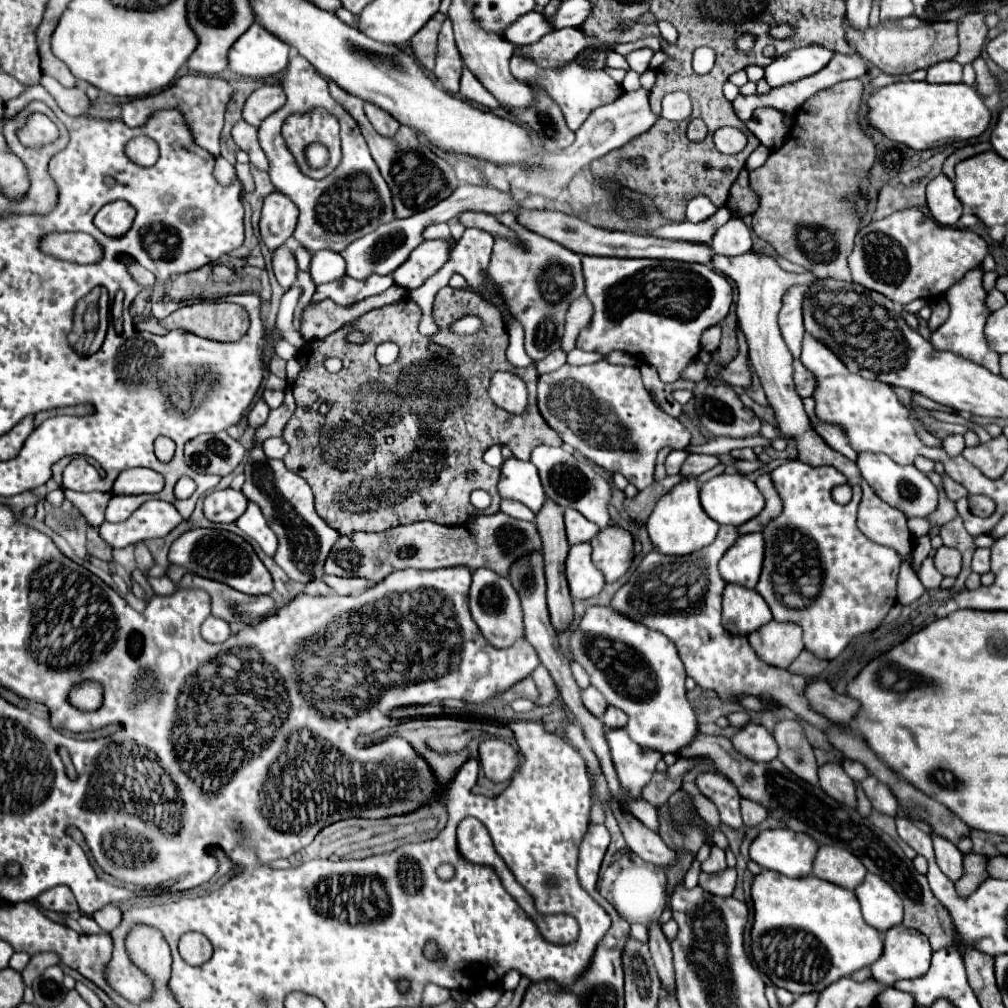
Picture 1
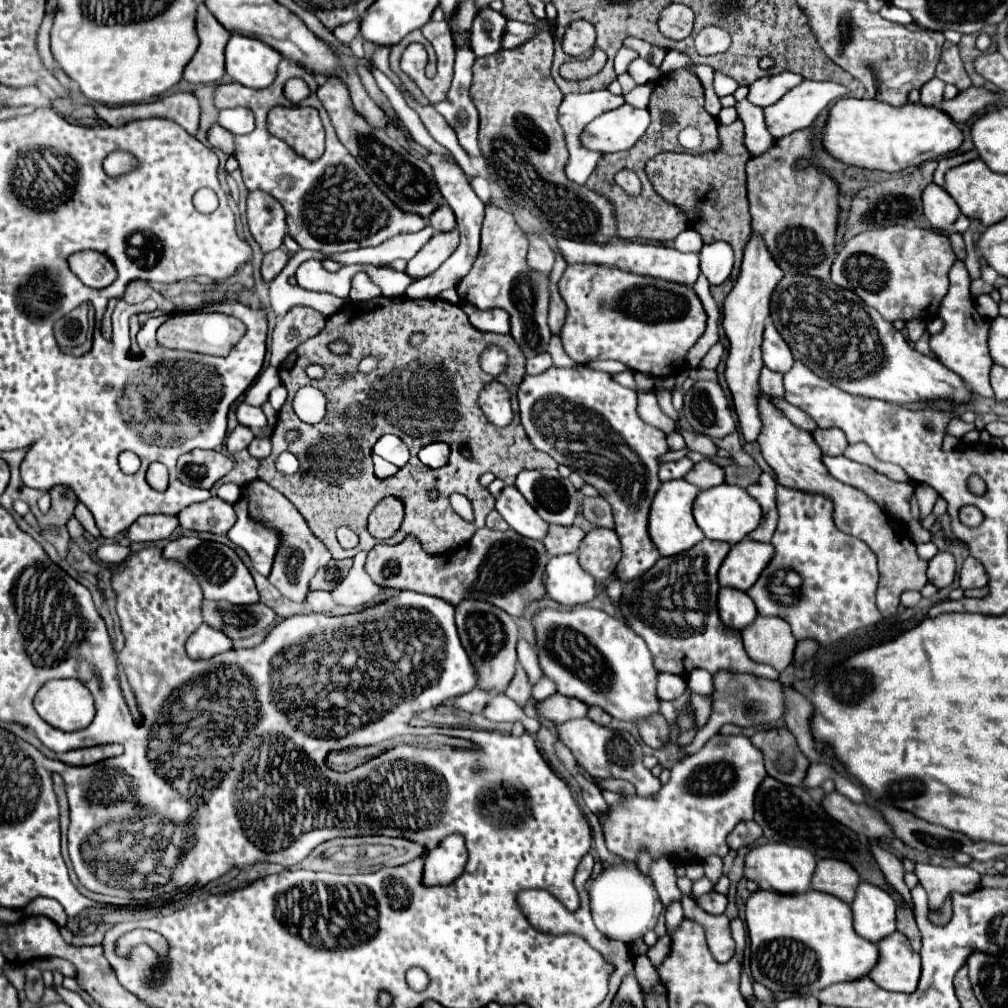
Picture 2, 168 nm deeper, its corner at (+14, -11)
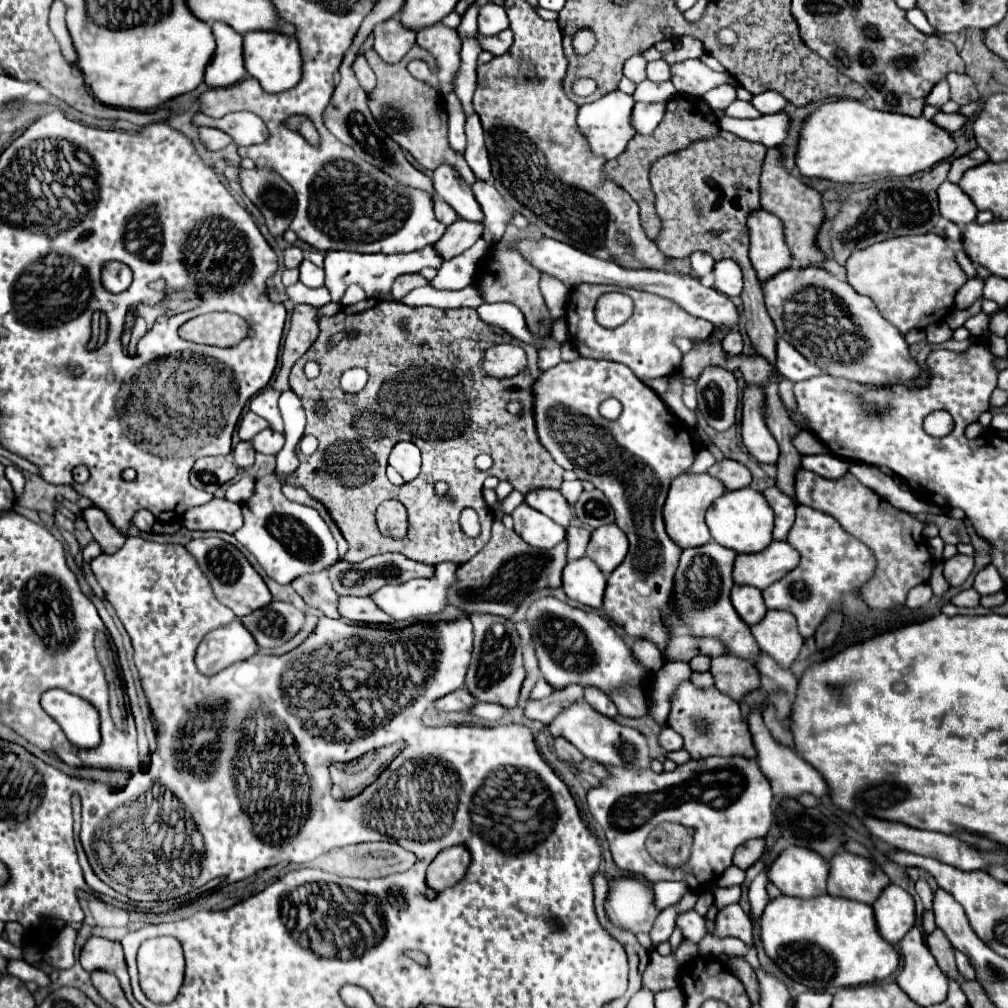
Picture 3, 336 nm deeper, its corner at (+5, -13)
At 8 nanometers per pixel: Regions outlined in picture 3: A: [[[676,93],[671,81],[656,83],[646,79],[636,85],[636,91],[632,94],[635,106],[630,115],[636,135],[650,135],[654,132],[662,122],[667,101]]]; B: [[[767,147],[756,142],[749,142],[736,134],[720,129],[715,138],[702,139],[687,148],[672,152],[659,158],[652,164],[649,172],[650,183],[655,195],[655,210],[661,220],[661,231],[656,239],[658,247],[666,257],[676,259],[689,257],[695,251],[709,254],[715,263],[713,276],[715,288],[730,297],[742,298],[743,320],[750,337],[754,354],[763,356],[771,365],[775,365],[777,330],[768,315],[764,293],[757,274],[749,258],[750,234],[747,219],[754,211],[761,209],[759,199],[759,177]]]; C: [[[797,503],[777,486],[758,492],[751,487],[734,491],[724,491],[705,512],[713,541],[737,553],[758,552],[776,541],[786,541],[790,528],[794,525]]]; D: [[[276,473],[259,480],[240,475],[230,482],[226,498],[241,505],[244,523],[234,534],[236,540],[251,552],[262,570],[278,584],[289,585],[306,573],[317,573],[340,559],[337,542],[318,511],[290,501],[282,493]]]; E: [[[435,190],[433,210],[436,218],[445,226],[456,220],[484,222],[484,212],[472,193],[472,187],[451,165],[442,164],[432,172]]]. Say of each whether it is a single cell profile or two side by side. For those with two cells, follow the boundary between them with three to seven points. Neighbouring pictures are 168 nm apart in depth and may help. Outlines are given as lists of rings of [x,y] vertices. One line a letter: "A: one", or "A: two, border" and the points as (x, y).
A: two, border (635, 103), (651, 102), (666, 103)
B: two, border (715, 261), (728, 257), (738, 264), (742, 273), (740, 295)
C: two, border (763, 492), (762, 494), (774, 514), (773, 539)
D: two, border (255, 480), (251, 495), (240, 504)
E: two, border (434, 197), (437, 196), (443, 199), (459, 218)

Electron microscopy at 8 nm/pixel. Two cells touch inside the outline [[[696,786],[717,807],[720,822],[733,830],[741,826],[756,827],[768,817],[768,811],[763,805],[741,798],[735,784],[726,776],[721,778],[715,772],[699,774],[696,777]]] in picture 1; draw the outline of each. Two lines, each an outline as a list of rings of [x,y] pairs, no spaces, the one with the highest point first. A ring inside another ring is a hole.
[[[715,772],[699,774],[696,777],[696,786],[699,791],[713,801],[719,810],[720,822],[737,830],[744,826],[740,813],[741,795],[735,784],[726,776],[720,777]]]
[[[744,798],[740,799],[740,813],[746,827],[756,827],[768,817],[768,811],[763,805]]]

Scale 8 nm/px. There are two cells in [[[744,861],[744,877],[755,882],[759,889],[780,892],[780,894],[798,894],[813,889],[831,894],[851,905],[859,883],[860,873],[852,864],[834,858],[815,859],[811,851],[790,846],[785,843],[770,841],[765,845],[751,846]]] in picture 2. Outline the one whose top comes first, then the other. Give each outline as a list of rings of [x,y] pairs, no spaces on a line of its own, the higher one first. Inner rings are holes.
[[[773,841],[751,847],[744,858],[744,877],[748,881],[755,882],[759,889],[776,891],[780,894],[798,894],[812,889],[811,879],[818,859],[815,859],[811,851],[800,848],[800,846],[790,846]]]
[[[824,858],[818,859],[811,887],[815,891],[831,894],[851,905],[860,882],[860,873],[857,873],[857,869],[849,862]]]

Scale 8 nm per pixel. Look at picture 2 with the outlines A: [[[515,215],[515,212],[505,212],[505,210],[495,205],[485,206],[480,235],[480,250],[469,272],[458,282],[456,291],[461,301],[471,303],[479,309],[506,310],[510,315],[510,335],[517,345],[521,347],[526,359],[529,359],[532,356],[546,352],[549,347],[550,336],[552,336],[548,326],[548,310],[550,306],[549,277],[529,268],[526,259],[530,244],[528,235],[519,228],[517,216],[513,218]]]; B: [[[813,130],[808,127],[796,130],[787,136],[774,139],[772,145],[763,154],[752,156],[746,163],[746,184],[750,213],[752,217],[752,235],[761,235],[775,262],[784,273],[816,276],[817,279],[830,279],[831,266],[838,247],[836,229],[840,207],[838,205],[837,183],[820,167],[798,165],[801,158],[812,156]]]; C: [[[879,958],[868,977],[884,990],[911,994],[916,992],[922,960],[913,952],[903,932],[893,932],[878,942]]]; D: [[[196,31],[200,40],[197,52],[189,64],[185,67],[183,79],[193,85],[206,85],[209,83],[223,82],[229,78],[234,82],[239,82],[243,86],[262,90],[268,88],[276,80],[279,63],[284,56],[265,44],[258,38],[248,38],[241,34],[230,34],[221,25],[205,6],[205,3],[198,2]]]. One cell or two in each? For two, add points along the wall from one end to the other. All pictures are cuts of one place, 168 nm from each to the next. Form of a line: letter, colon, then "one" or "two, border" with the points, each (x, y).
A: one
B: one
C: one
D: two, border (232, 35), (227, 40), (224, 48), (224, 69), (227, 77)

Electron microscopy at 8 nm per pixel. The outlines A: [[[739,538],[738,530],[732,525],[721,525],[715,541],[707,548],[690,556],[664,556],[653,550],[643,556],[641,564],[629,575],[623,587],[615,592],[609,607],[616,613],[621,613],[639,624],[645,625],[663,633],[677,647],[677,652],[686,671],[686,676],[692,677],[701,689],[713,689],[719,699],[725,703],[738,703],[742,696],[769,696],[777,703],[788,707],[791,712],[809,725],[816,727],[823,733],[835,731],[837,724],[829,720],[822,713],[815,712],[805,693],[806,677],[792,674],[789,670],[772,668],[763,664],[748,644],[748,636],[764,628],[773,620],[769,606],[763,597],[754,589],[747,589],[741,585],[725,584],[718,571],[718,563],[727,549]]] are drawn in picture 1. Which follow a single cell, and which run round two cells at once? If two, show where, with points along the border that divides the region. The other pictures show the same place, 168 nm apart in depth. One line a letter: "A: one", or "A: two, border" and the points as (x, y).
A: two, border (726, 584), (721, 594), (721, 625), (733, 635), (747, 636)

